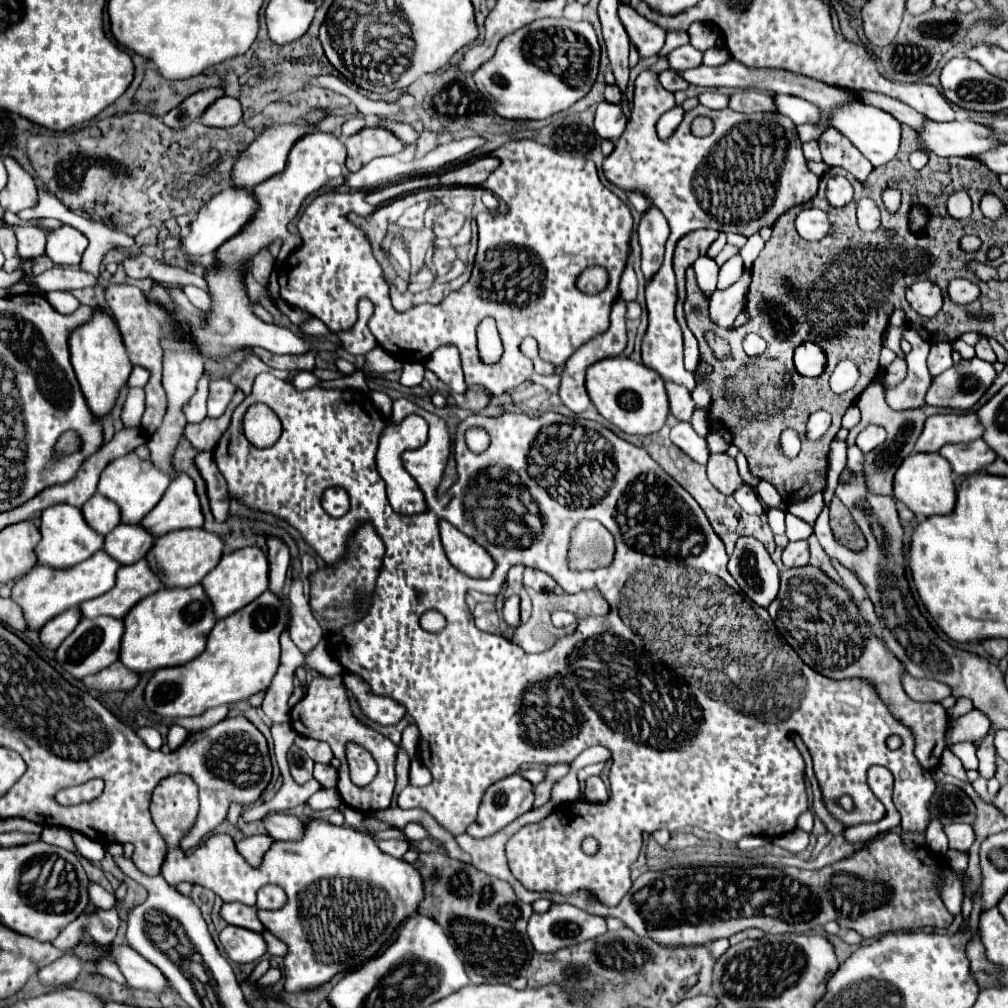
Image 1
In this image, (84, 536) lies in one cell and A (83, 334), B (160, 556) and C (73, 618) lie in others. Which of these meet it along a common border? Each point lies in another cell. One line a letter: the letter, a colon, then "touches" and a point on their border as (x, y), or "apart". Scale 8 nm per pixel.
A: apart
B: apart
C: apart

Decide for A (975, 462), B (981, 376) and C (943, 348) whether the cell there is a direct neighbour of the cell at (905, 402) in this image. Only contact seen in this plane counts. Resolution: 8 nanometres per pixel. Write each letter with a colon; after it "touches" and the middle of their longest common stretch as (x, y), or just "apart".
A: apart
B: touches (928, 389)
C: touches (928, 368)

